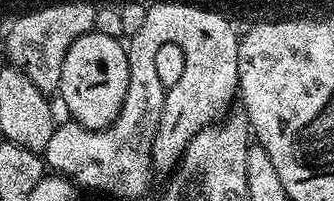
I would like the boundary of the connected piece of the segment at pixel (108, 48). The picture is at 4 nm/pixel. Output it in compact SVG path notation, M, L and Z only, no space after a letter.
M91 32L77 38L68 48L68 56L64 56L64 68L60 72L57 93L62 94L62 102L71 119L80 123L89 130L103 130L110 126L112 120L120 112L124 104L124 92L128 92L128 56L126 46L112 36L104 36L97 32Z

